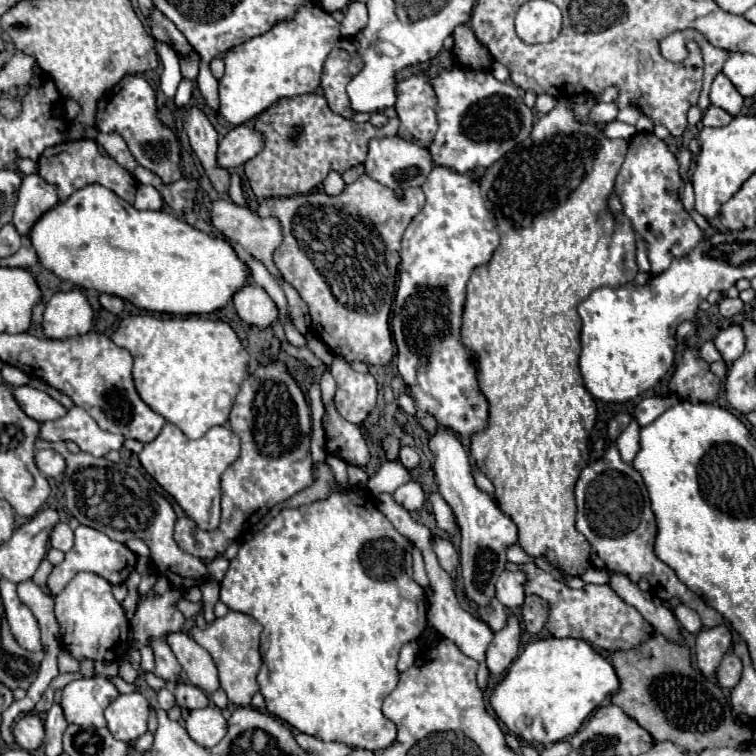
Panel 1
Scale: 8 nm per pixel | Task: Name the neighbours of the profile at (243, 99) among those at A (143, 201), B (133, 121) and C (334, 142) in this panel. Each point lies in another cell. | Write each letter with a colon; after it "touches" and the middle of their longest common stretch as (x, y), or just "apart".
A: apart
B: apart
C: touches (282, 98)

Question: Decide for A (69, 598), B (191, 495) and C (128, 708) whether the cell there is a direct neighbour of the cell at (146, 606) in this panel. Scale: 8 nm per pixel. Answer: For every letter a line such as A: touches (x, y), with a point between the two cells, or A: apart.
A: touches (130, 634)
B: apart
C: apart

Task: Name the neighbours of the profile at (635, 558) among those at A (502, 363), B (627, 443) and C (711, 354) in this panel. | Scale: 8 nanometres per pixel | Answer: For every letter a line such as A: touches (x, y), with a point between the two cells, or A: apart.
A: touches (576, 514)
B: touches (618, 448)
C: apart

